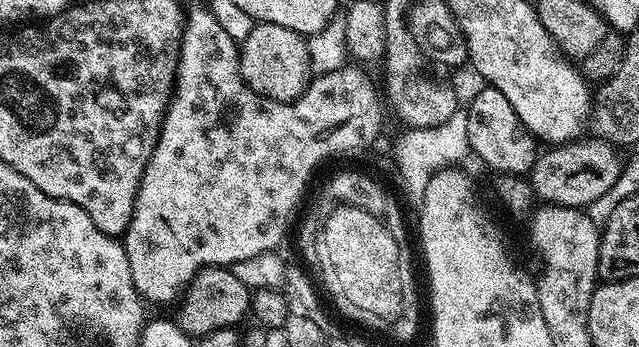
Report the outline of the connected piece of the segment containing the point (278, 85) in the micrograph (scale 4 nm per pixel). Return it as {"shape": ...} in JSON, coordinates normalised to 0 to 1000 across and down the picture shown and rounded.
{"shape":[[[426,63],[397,66],[376,130],[374,179],[379,225],[393,259],[438,297],[462,294],[490,225],[482,112],[463,86]]]}

